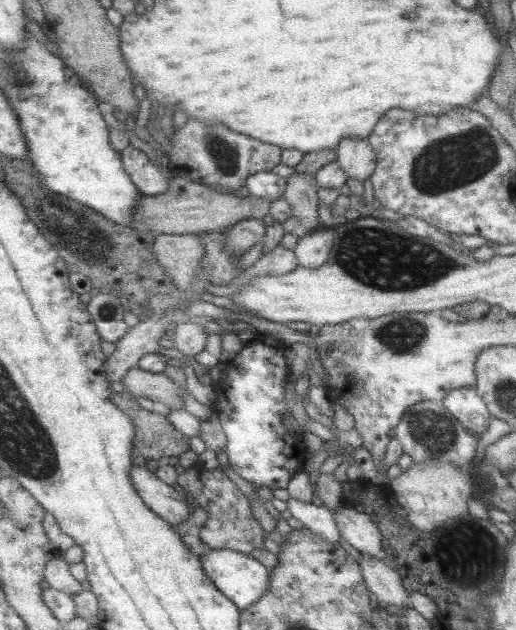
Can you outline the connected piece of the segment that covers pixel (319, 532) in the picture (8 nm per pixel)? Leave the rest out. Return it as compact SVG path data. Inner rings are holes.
M289 498L286 502L291 516L308 527L310 532L330 544L339 544L340 532L334 522L333 512L329 508L297 498Z

